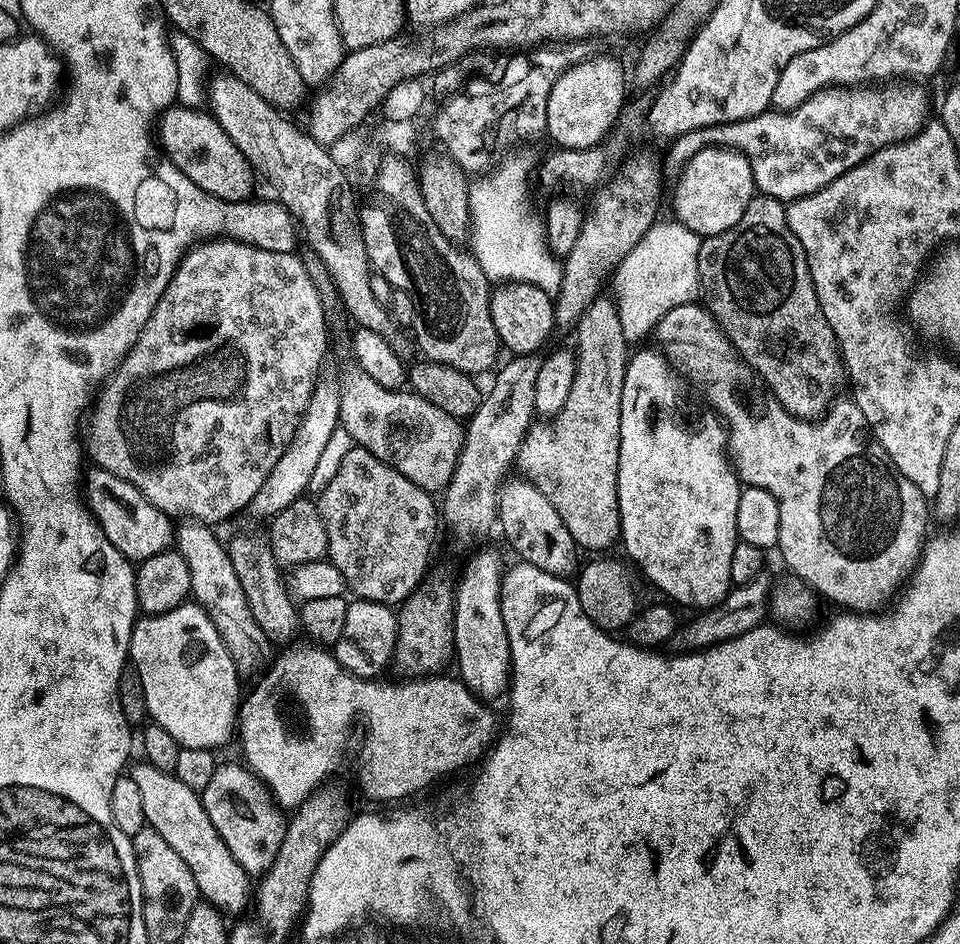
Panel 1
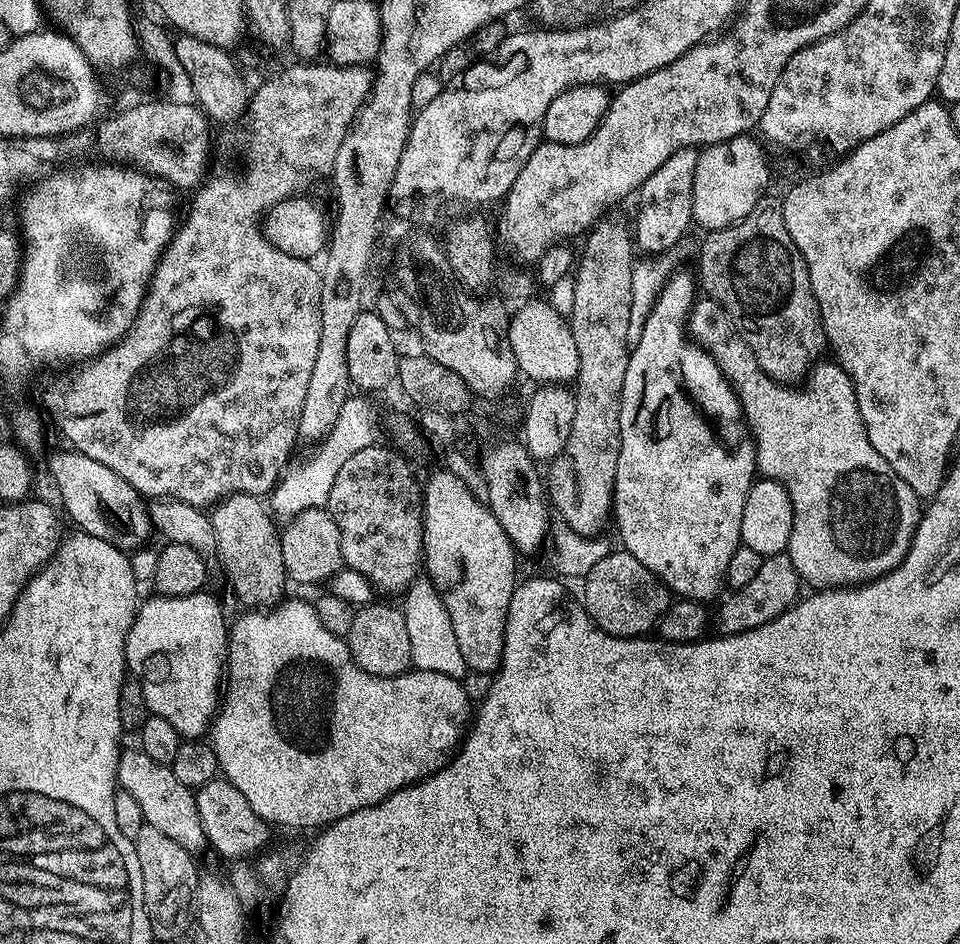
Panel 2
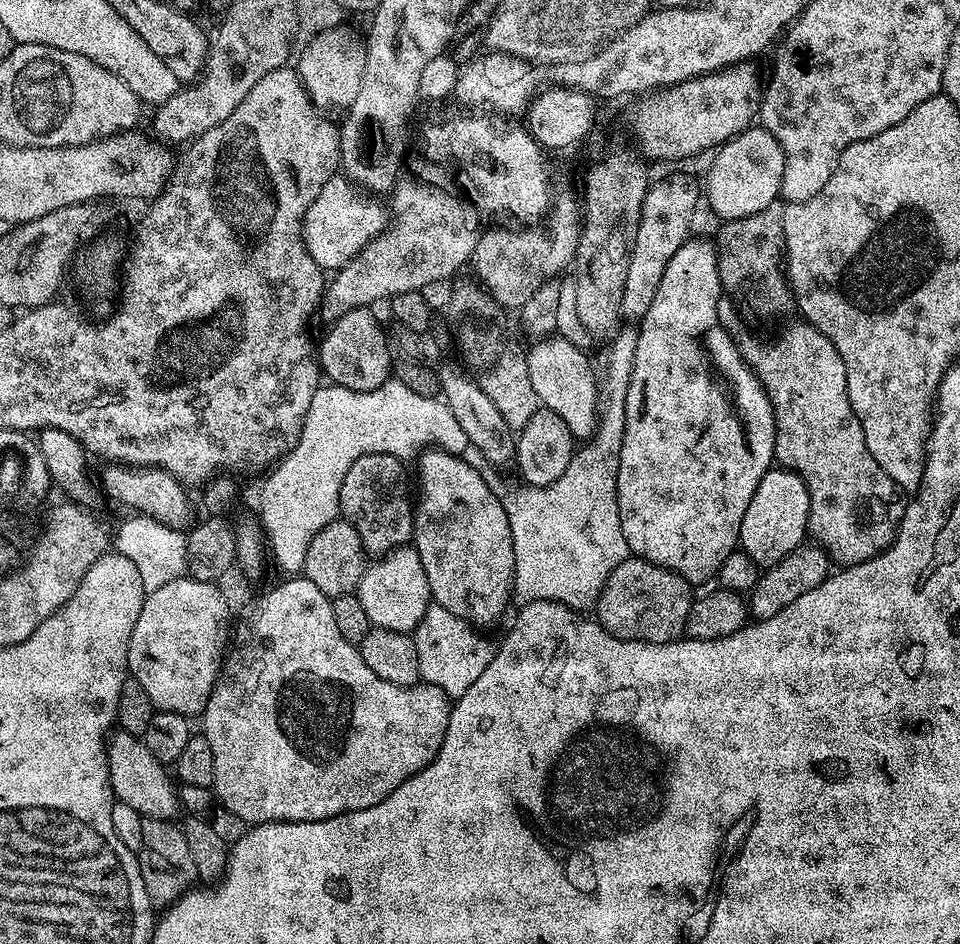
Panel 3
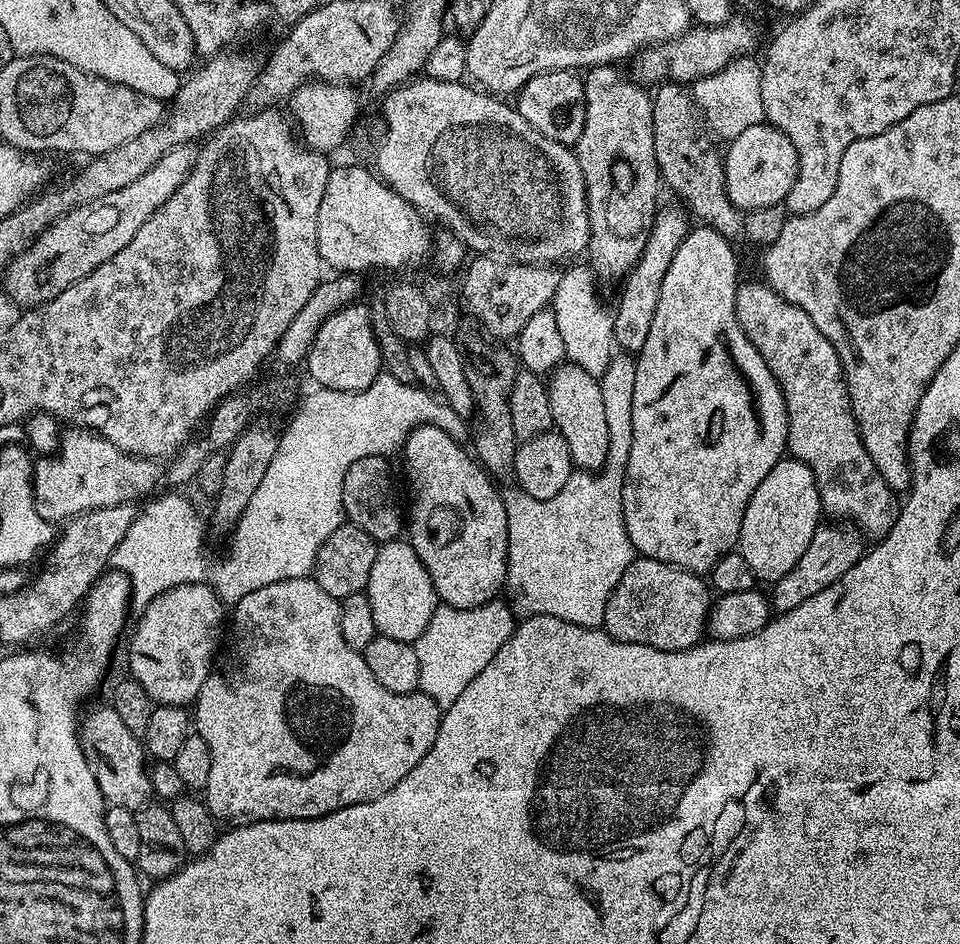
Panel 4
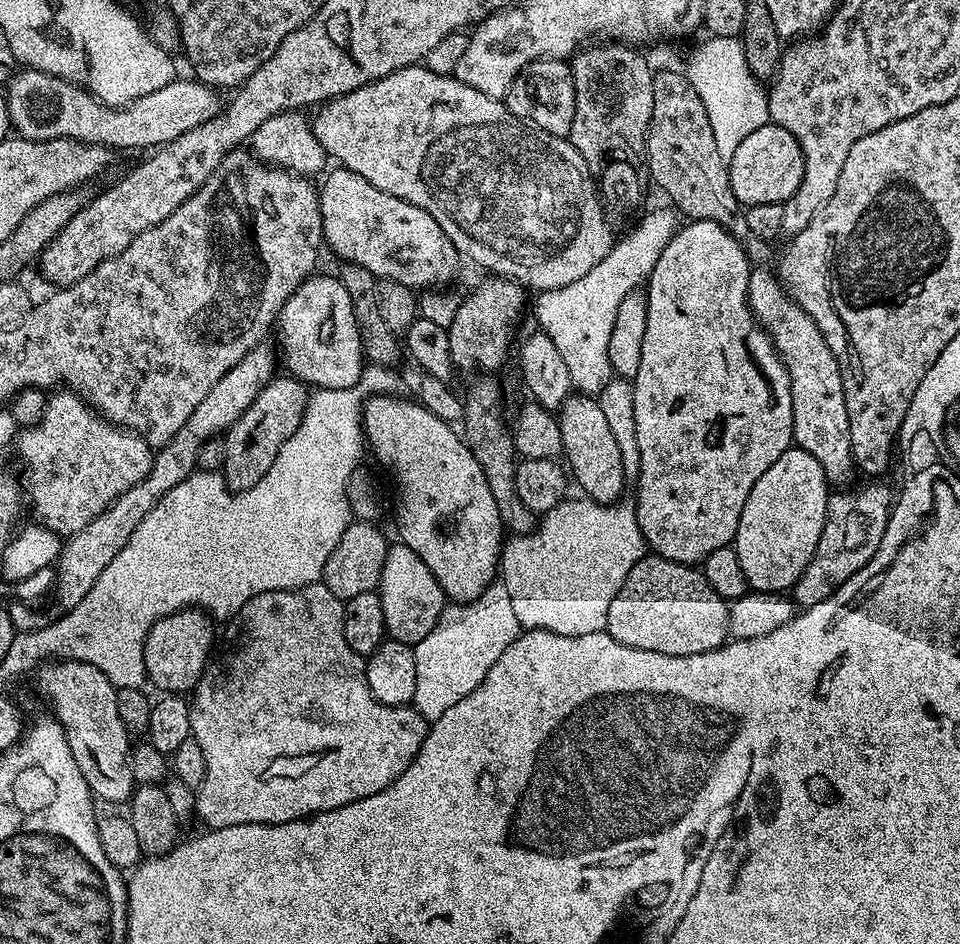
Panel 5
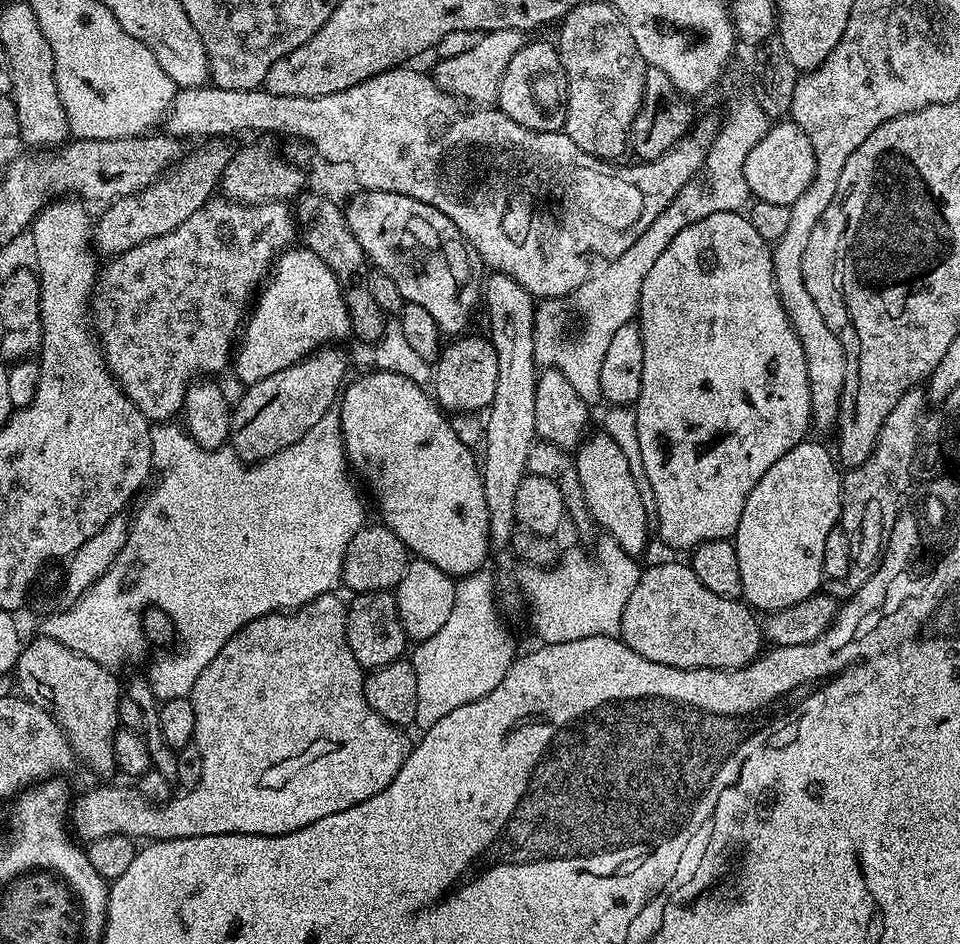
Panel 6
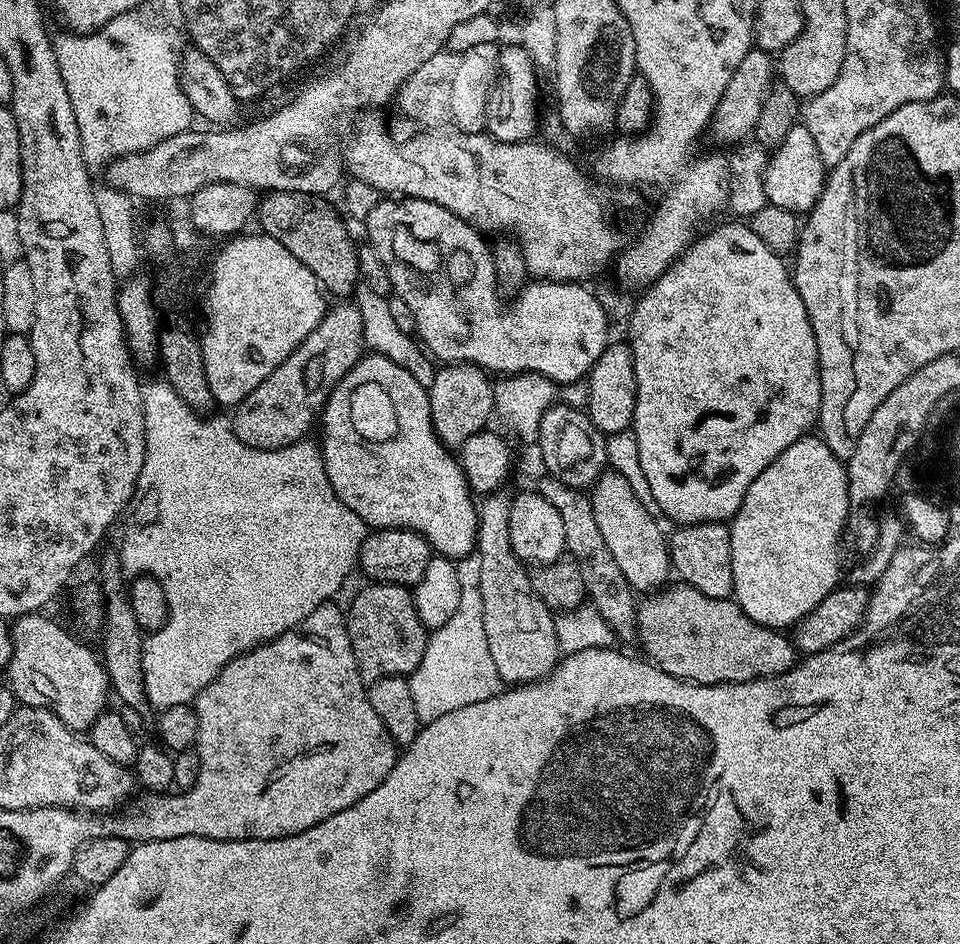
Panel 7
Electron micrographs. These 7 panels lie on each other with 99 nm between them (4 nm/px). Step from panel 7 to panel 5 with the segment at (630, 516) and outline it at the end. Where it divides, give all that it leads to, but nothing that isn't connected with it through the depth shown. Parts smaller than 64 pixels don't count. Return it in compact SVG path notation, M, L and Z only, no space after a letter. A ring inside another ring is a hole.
M573 394L564 399L564 404L558 409L558 419L561 430L563 459L568 459L566 463L567 471L576 479L576 484L581 488L583 495L592 500L597 500L600 504L610 504L619 501L620 491L624 488L624 472L626 465L622 462L622 454L618 450L618 442L614 442L614 434L610 430L610 425L606 423L606 414L602 414L602 406L599 399L592 394Z

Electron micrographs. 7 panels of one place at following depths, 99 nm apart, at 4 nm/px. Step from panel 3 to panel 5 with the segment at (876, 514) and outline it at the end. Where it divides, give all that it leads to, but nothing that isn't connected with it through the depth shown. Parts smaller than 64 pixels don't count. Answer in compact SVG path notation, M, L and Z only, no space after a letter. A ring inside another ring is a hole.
M756 266L748 274L747 304L756 317L756 323L764 329L780 361L788 372L792 395L792 439L795 447L806 450L818 458L829 485L844 486L854 473L852 443L850 442L850 418L846 414L846 394L842 382L842 370L834 350L826 346L822 330L794 303L780 285L775 271L766 272Z

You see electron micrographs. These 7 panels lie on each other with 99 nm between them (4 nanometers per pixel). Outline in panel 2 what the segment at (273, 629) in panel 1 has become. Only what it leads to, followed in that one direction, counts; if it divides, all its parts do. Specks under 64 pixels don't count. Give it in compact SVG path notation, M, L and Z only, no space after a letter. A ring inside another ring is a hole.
M234 492L219 501L210 515L216 543L215 559L220 559L220 568L233 594L245 604L243 607L264 610L279 604L285 595L288 571L282 562L281 529L276 528L277 521L269 505L261 497Z

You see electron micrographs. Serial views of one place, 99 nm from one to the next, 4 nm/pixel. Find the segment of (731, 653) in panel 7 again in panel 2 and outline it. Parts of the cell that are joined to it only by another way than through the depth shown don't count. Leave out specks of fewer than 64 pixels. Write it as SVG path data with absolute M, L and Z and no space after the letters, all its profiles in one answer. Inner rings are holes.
M623 550L609 551L602 562L595 564L583 577L582 584L582 603L589 618L596 627L611 636L647 637L651 633L648 631L659 625L674 600L673 593L655 574L646 570L638 558Z

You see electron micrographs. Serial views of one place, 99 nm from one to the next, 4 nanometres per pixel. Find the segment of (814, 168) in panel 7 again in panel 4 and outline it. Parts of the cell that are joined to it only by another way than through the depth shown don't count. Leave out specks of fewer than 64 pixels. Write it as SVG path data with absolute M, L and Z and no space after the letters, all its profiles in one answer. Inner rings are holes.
M765 122L750 126L750 130L742 130L742 134L735 136L727 148L728 153L724 152L722 159L726 194L730 202L739 210L783 204L798 174L798 154L794 150L794 142Z

